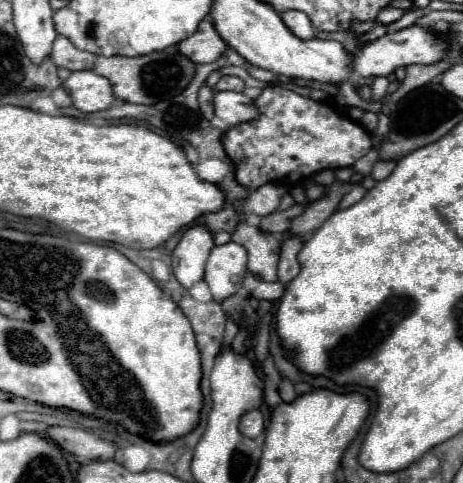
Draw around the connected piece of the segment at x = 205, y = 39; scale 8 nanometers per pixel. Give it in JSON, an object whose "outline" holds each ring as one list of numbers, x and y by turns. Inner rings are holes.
{"outline":[[203,20,197,32,179,44,181,54,185,54,187,58,193,58,195,64,215,62,227,52,227,48,229,46,225,44,225,40,221,40,211,20]]}

